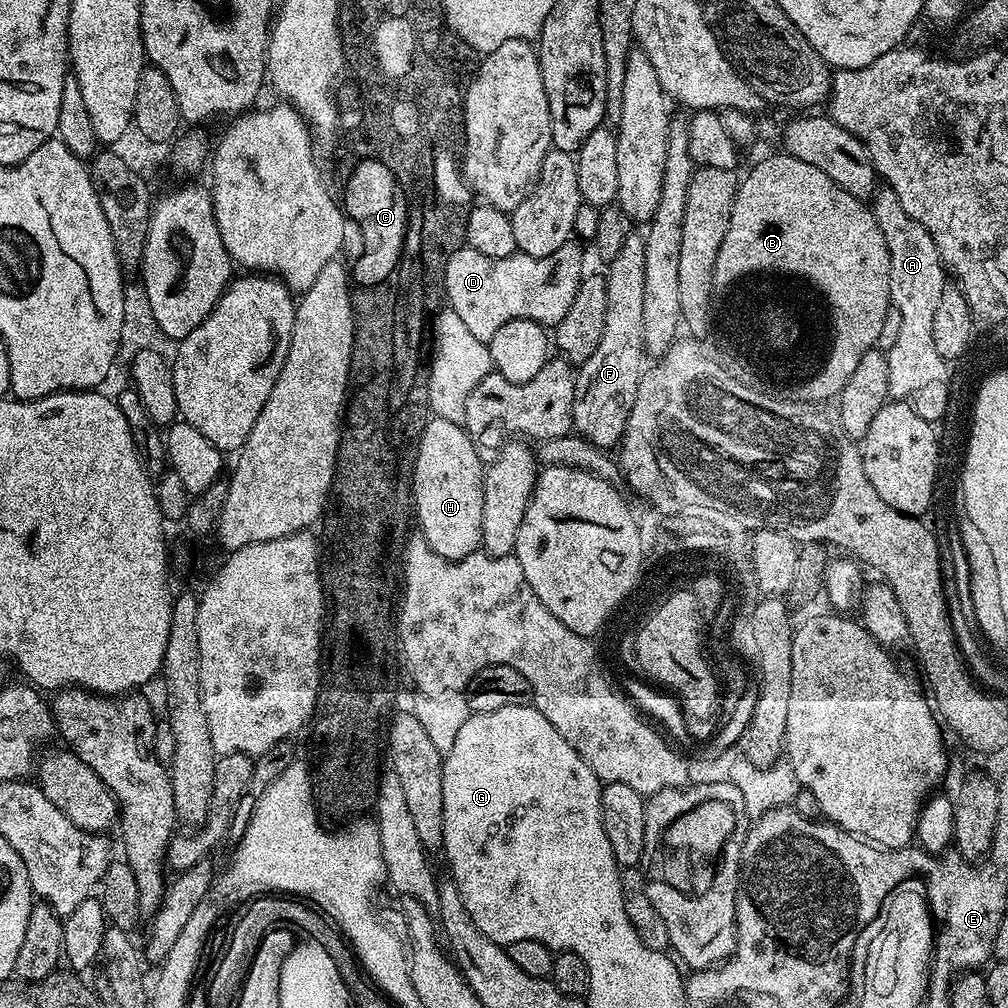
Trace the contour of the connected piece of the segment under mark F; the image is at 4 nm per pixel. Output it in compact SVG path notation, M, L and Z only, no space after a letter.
M632 232L616 252L606 271L606 318L602 338L586 362L576 372L576 389L572 403L573 429L596 448L615 449L624 436L624 427L640 379L646 371L644 335L642 334L642 290L644 289L644 236Z

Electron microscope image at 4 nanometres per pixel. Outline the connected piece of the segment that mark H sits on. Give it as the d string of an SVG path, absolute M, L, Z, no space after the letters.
M435 423L425 433L420 451L420 465L417 468L416 493L420 507L417 508L419 528L426 542L447 560L461 560L481 547L482 538L482 490L484 489L485 461L471 438L466 438L452 424Z

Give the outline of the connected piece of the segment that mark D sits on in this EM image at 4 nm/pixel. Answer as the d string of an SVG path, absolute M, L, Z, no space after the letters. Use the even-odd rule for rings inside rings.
M575 239L567 240L546 258L527 256L519 250L506 258L486 258L486 254L478 254L473 248L460 249L459 256L451 257L448 287L470 334L487 342L508 320L533 320L545 326L562 322L586 272L584 252L579 246Z

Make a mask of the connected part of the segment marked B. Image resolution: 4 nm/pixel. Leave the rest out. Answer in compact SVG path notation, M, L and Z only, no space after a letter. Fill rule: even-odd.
M787 154L779 155L758 161L742 176L734 198L734 210L730 210L730 226L726 226L726 238L722 238L722 246L718 250L711 291L720 322L720 327L716 330L716 348L720 351L718 360L728 373L738 378L738 382L765 392L768 396L774 396L777 400L824 404L839 397L846 382L850 382L850 374L858 370L858 362L862 362L864 355L876 348L878 334L882 331L882 322L886 319L886 310L890 307L892 298L890 250L886 250L886 238L882 238L882 230L878 230L878 222L871 207L861 197L842 190L842 186L826 178L826 174L818 170L818 166L810 166L810 162L802 162Z

